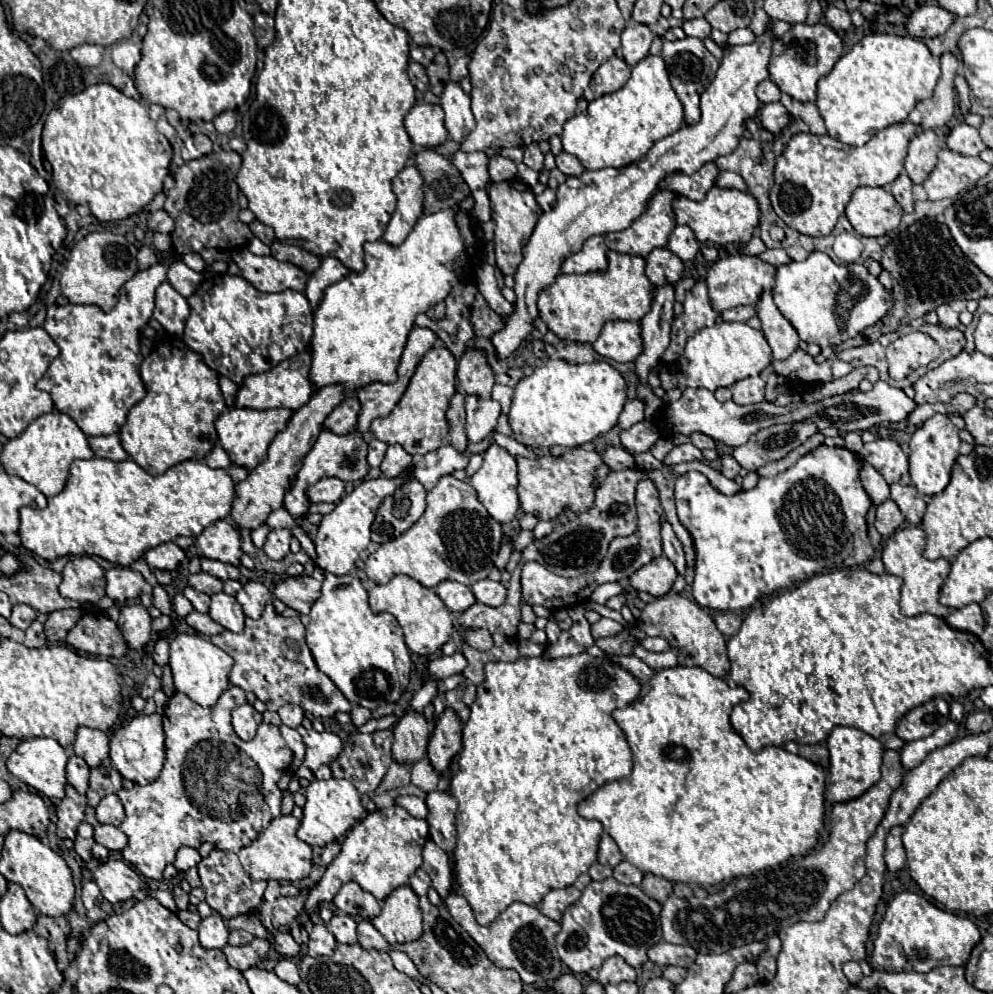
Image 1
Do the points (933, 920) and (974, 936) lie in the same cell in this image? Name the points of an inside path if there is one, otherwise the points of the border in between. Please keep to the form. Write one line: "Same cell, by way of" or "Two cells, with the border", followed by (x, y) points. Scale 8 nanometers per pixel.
Same cell, by way of (955, 925)

